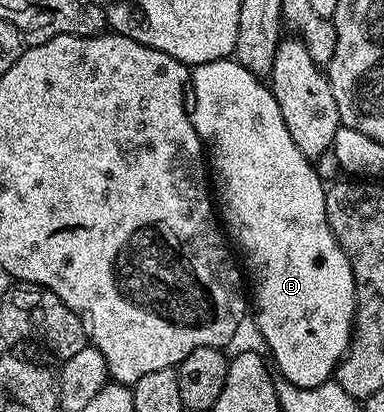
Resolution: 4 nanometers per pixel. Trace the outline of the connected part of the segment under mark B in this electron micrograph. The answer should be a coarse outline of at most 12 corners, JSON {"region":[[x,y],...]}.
{"region":[[194,65],[217,212],[278,375],[334,377],[355,326],[324,180],[270,87]]}

